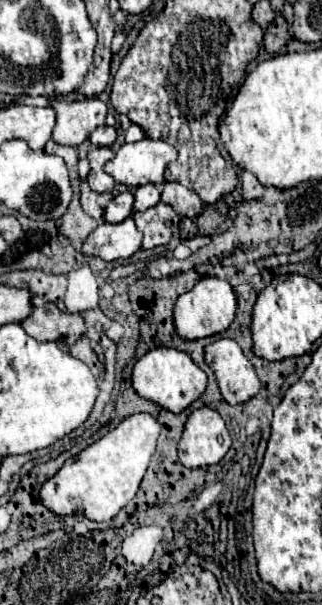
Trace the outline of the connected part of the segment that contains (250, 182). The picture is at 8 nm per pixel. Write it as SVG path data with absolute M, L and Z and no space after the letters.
M243 171L241 175L241 185L243 185L243 199L261 199L263 197L263 185L257 181L255 175L251 175L249 171Z

